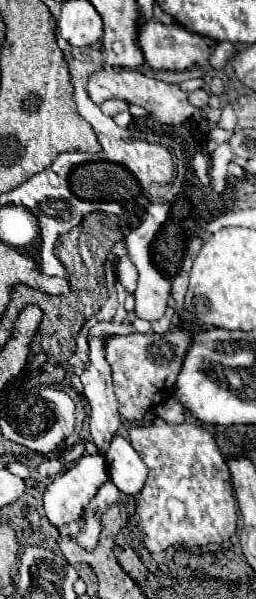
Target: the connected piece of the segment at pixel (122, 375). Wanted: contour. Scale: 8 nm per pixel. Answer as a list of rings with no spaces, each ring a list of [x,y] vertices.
[[[169,330],[165,334],[129,334],[129,336],[107,336],[105,338],[105,360],[113,370],[115,396],[119,400],[119,414],[129,422],[141,422],[143,414],[153,404],[173,396],[175,378],[181,370],[187,346],[191,344],[189,332]]]

